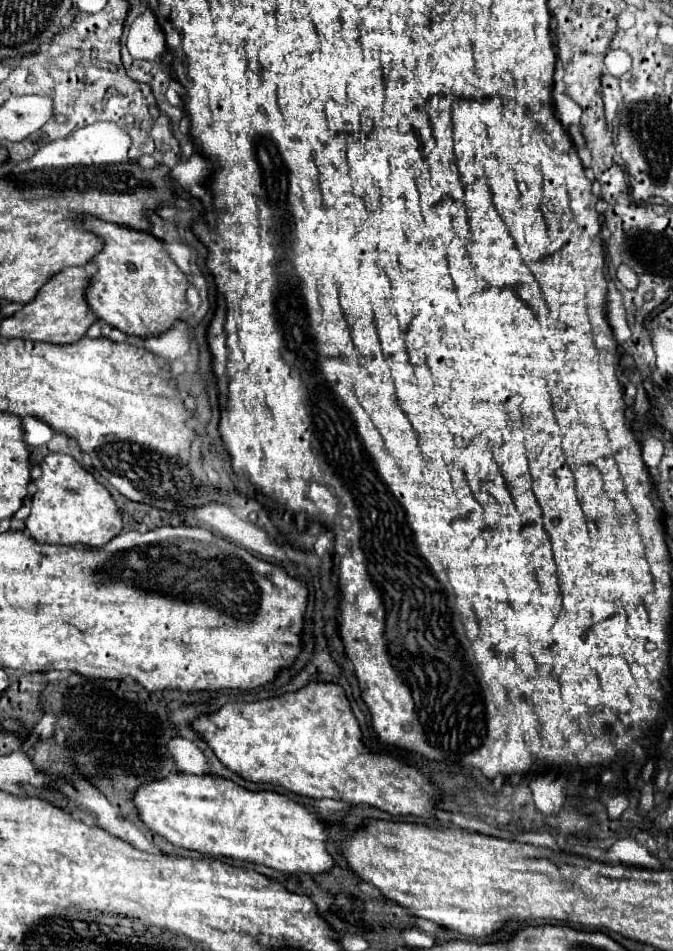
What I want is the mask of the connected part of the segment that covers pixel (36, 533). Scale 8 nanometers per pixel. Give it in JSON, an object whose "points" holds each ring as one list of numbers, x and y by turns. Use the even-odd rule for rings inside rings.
{"points":[[48,454,40,464,42,476,36,480,32,514,26,518,26,534,42,544,84,544,100,548,122,530,120,510,110,492,96,482,72,456]]}

